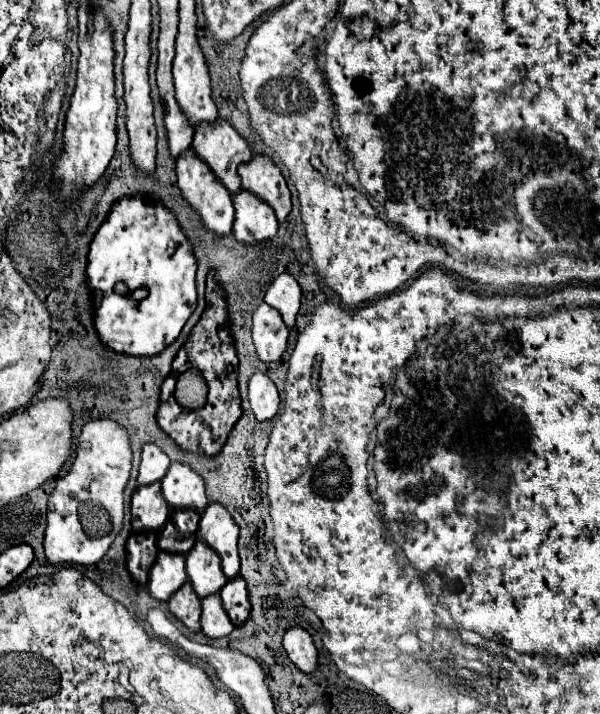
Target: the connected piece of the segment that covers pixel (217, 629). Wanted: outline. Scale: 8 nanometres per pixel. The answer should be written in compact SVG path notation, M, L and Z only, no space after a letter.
M218 594L206 596L202 600L202 620L200 622L202 622L202 632L208 638L224 638L234 630L228 614L222 608L222 600Z

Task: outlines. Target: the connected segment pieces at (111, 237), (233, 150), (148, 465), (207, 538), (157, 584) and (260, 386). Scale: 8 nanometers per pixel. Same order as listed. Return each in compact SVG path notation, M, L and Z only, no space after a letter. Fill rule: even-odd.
M144 196L136 198L122 198L118 200L106 222L100 226L96 232L90 252L88 252L88 266L86 266L86 276L88 276L88 288L90 292L98 290L100 292L100 306L94 316L94 328L98 332L98 338L102 340L104 346L118 354L126 356L140 356L140 358L150 358L160 354L164 348L168 348L184 328L186 320L196 308L196 284L194 284L194 274L196 274L196 258L192 254L192 248L182 234L180 226L176 224L176 218L160 204ZM116 282L124 282L128 290L136 288L146 288L148 296L140 302L132 302L128 294L120 296L114 292Z
M216 120L214 124L198 124L192 142L194 154L208 164L212 174L226 186L232 196L240 192L238 166L252 158L250 148L242 136L226 122Z
M144 444L138 486L148 486L162 480L162 476L166 476L166 468L170 468L170 458L156 444Z
M208 504L206 512L202 512L198 524L198 538L202 538L202 542L206 542L214 552L218 552L222 560L222 570L228 580L238 576L238 526L222 504Z
M160 552L148 576L148 592L152 598L168 602L170 596L180 590L186 580L188 576L184 570L184 556Z
M258 372L250 378L248 398L250 398L250 406L252 406L258 422L264 422L264 420L270 420L276 416L280 398L278 398L278 390L276 390L274 382L266 374Z

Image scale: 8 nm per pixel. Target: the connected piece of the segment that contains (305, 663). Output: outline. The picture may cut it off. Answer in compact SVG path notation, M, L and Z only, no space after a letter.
M290 628L284 634L284 648L288 658L296 664L304 674L312 674L318 668L318 650L312 642L312 636L302 628Z

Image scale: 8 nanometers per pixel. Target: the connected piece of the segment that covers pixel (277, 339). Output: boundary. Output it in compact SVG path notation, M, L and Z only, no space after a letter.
M260 304L254 310L252 338L254 338L258 358L262 362L266 362L266 364L276 362L284 354L286 340L288 340L288 328L272 306Z

